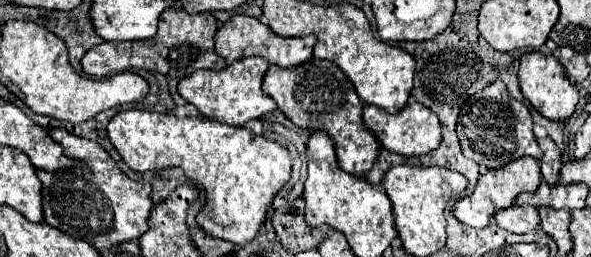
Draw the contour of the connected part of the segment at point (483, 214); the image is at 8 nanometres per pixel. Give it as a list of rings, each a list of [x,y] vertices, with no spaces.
[[[529,156],[525,158],[519,158],[519,160],[513,160],[511,164],[499,168],[499,170],[487,170],[477,186],[475,186],[475,192],[469,196],[469,198],[463,198],[459,202],[455,202],[453,206],[453,216],[471,226],[471,228],[485,228],[493,214],[499,210],[499,208],[507,208],[507,206],[513,206],[515,198],[521,194],[521,192],[529,192],[533,194],[537,190],[537,186],[541,184],[541,172],[539,172],[539,160],[533,160]]]

